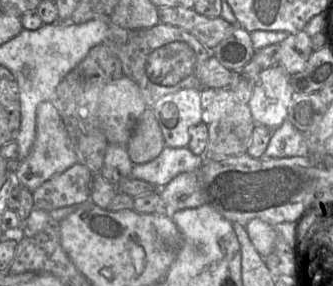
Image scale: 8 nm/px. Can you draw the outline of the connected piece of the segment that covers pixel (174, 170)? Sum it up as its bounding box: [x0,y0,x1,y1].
[130,147,205,188]

